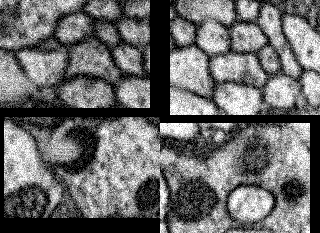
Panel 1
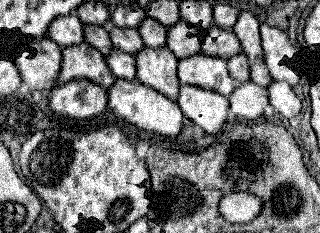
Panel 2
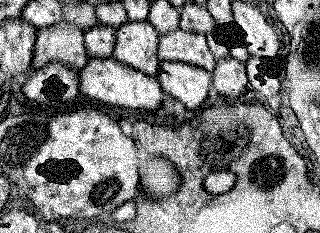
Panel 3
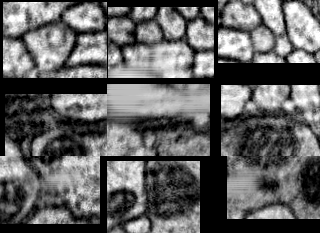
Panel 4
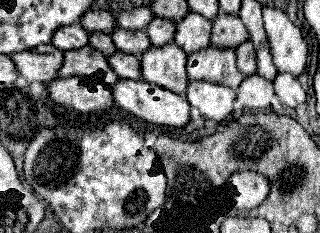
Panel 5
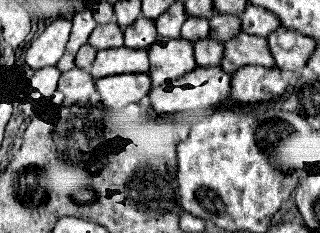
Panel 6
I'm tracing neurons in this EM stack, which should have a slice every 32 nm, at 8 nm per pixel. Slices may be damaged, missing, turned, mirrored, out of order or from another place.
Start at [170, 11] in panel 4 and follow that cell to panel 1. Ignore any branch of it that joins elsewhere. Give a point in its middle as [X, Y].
[185, 32]

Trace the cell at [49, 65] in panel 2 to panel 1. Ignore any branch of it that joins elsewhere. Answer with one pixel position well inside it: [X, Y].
[45, 67]

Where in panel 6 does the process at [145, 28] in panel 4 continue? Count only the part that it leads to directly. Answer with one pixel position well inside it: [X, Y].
[193, 30]

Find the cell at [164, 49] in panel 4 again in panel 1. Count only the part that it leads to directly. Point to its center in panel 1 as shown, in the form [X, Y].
[189, 69]

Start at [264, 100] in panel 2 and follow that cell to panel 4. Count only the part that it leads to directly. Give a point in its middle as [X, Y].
[272, 90]

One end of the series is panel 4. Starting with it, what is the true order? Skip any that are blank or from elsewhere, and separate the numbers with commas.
4, 6, 3, 2, 5, 1

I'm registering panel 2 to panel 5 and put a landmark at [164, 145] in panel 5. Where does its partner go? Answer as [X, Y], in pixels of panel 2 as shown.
[156, 158]

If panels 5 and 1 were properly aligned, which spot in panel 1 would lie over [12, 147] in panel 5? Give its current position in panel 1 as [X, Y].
[35, 132]

